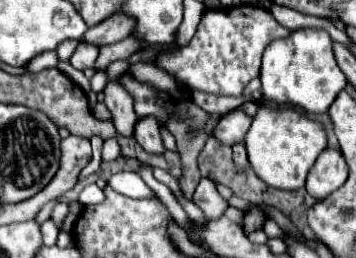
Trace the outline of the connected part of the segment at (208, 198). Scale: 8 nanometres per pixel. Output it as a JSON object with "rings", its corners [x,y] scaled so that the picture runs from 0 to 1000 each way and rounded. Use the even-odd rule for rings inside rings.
{"rings":[[[565,694],[542,748],[542,783],[573,814],[581,849],[621,849],[638,810],[638,779],[610,748],[604,709],[593,694]]]}

